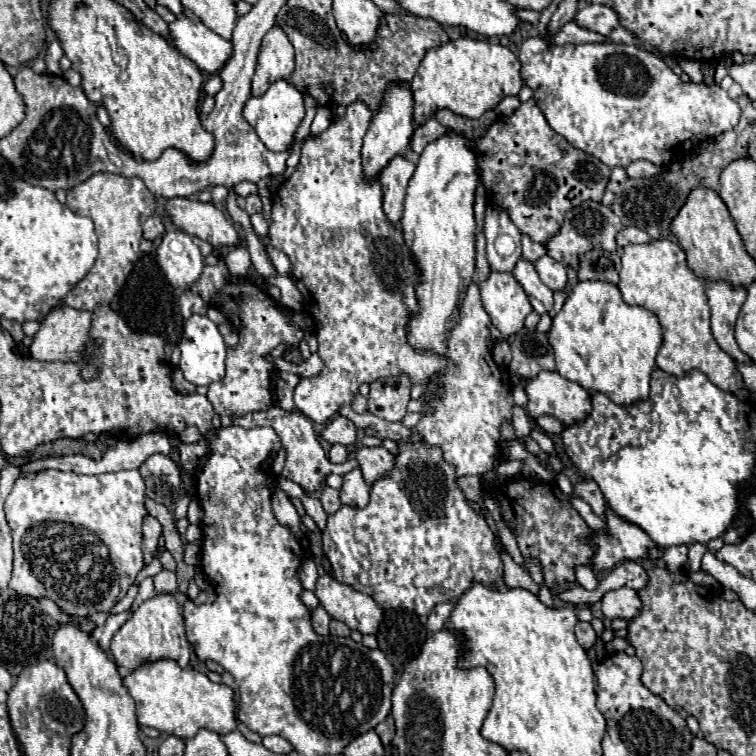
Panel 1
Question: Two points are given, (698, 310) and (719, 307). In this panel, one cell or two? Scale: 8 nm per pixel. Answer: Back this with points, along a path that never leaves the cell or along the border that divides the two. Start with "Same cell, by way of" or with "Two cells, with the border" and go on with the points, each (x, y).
Two cells, with the border (704, 282), (708, 305), (710, 306), (712, 335), (718, 342), (718, 345), (737, 362)

